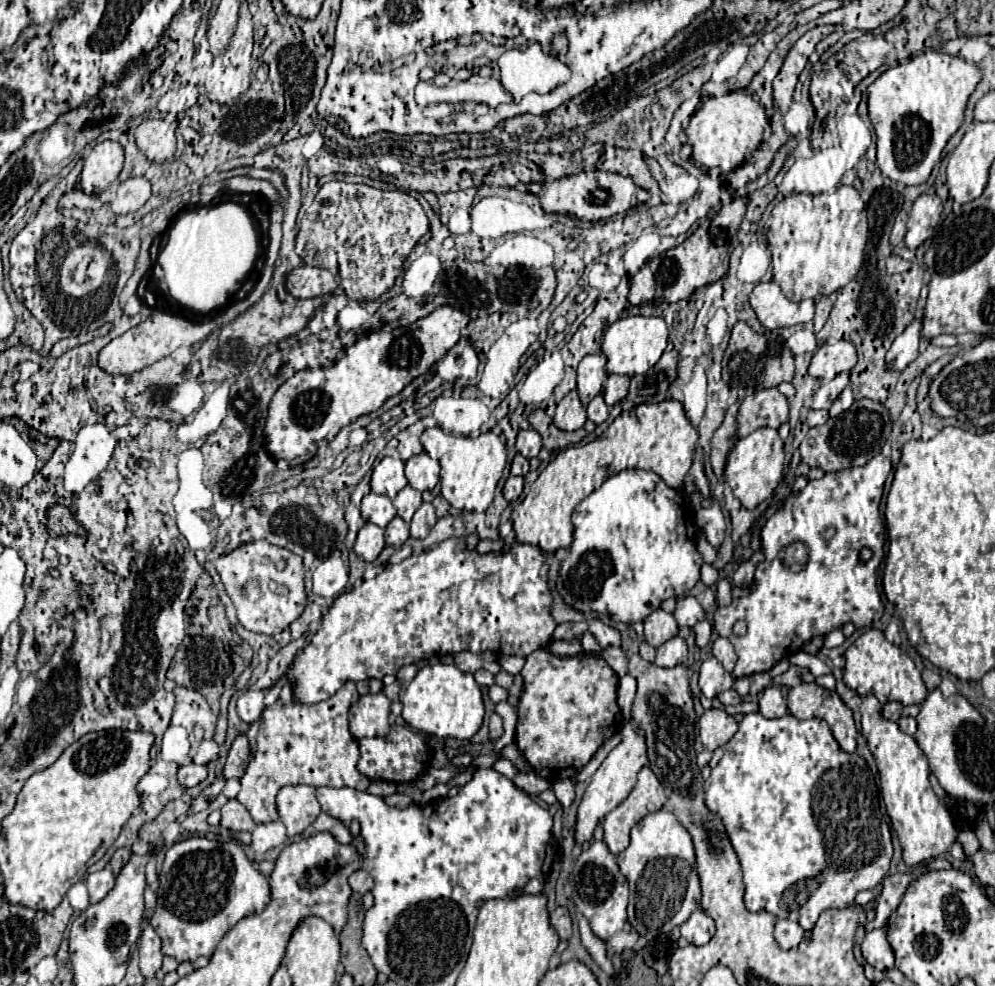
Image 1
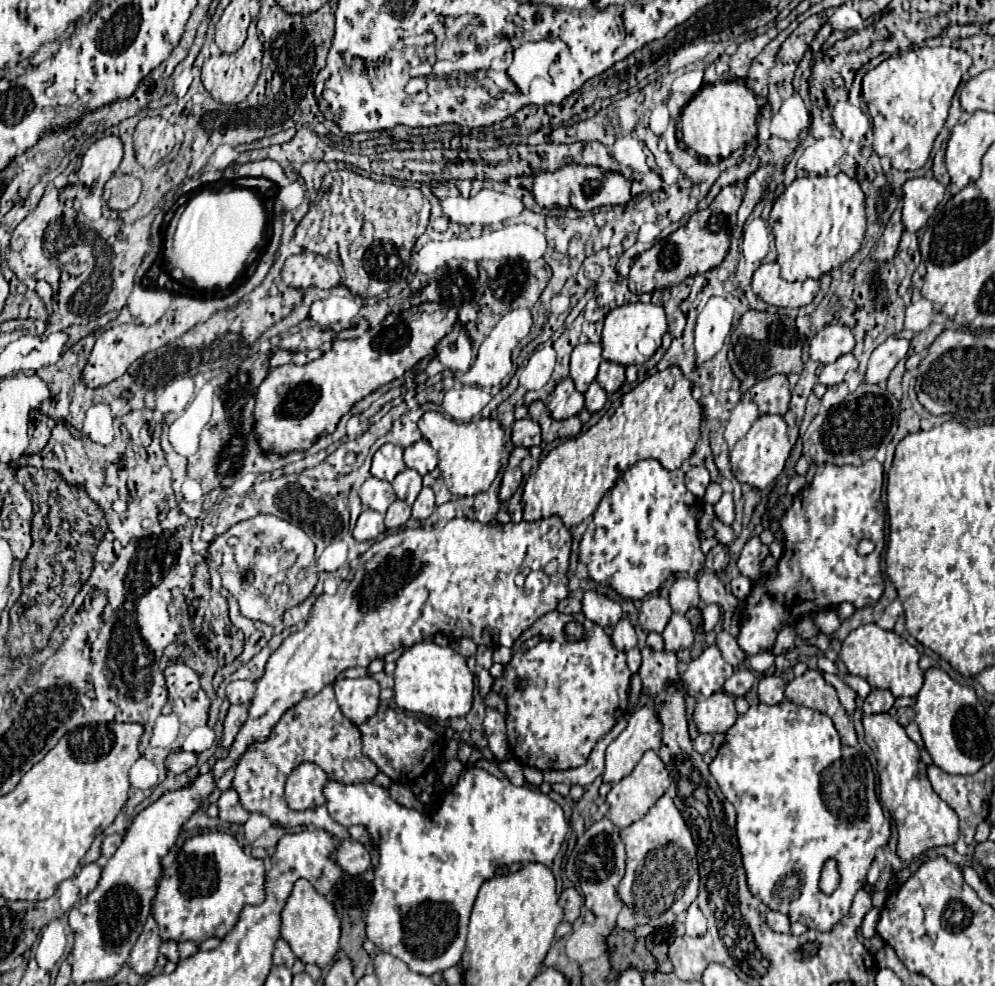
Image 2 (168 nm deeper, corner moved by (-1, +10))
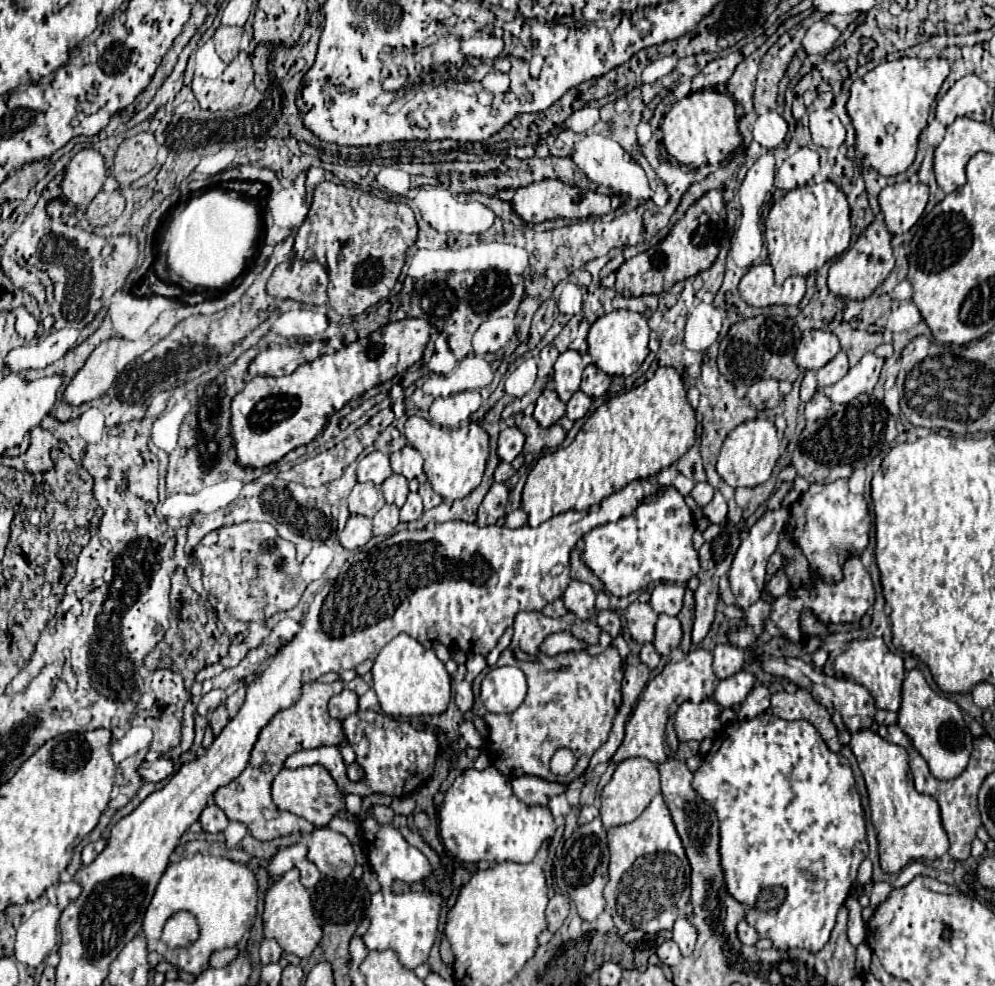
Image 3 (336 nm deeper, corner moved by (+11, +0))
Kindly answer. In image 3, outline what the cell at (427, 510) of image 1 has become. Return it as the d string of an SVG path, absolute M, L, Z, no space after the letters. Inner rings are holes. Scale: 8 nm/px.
M408 494L406 504L400 510L400 520L402 522L414 522L422 516L422 498L418 494Z

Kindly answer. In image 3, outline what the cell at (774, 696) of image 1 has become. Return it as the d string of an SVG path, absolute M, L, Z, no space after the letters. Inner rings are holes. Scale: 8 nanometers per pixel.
M756 686L752 688L752 692L748 694L748 698L744 700L738 716L740 720L748 720L748 718L754 718L762 712L766 712L770 708L771 693L768 692L766 686Z

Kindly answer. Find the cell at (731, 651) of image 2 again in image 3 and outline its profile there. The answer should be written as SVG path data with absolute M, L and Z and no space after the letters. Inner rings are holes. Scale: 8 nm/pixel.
M718 644L712 652L714 656L714 674L724 680L732 674L736 674L738 670L744 668L746 664L746 654L730 644Z

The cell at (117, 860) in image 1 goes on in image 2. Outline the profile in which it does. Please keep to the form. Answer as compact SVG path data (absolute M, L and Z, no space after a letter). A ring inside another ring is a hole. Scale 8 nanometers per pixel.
M110 834L110 836L106 836L106 838L102 840L102 856L110 858L110 856L116 852L116 848L120 846L120 842L122 842L122 836L120 836L120 834Z

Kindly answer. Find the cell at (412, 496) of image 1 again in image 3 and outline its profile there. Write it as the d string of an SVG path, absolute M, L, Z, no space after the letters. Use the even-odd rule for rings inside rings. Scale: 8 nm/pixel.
M392 474L384 484L382 484L382 494L388 504L396 504L398 508L404 506L406 496L408 496L408 480L404 476Z

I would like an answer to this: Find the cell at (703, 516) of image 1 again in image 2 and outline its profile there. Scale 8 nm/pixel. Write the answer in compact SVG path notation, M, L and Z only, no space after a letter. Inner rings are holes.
M724 492L720 502L714 506L716 516L724 522L724 524L732 524L734 522L734 500L732 500L732 492Z

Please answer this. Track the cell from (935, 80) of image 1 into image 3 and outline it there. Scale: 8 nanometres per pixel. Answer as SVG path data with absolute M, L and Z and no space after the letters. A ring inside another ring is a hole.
M904 56L876 66L852 82L846 110L856 128L856 150L882 176L898 176L914 162L918 136L928 124L930 106L948 74L950 62L946 58L920 60Z

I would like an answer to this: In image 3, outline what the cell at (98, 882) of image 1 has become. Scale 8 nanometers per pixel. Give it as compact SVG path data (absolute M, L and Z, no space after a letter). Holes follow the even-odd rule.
M74 880L70 882L64 882L64 884L58 884L56 886L56 898L58 898L58 908L64 910L72 900L76 900L82 892L82 886Z

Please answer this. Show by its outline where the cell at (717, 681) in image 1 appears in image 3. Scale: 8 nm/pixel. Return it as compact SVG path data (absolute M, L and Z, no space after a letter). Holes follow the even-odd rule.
M696 648L692 650L684 660L676 662L676 664L668 664L658 676L654 676L644 694L640 696L630 720L626 722L626 734L624 740L620 744L620 748L616 750L616 754L612 756L614 764L620 764L626 758L632 756L646 756L650 762L664 762L666 760L666 752L664 752L664 728L666 722L670 718L672 712L678 710L678 706L682 702L702 702L712 698L716 686L718 686L718 678L712 672L712 654L704 648Z

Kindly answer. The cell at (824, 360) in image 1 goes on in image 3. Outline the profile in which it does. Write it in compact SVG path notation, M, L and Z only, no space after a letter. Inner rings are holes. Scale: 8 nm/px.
M806 330L796 350L796 364L804 370L820 370L840 352L840 342L832 332Z

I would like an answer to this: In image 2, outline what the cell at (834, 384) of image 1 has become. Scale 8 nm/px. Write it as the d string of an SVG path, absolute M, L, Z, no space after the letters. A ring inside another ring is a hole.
M844 354L844 356L840 356L836 362L824 366L824 370L820 372L820 382L822 382L824 386L840 384L840 382L848 380L856 368L858 368L856 358L854 358L852 354Z

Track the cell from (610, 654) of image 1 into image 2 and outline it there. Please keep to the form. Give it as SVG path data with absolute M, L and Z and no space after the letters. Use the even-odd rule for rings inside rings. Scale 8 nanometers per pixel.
M620 618L620 624L614 626L612 640L614 640L614 646L624 652L628 652L630 648L636 646L636 632L634 632L634 626L630 624L628 618Z

